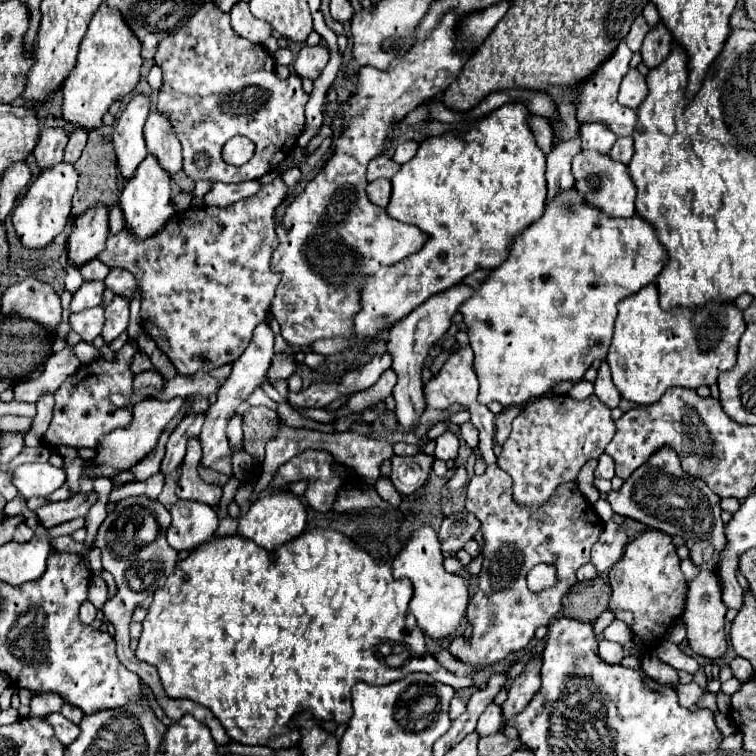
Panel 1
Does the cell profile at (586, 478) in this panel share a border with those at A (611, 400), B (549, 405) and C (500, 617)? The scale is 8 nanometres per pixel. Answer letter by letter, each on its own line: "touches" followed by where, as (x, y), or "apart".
A: apart
B: touches (583, 465)
C: touches (583, 493)

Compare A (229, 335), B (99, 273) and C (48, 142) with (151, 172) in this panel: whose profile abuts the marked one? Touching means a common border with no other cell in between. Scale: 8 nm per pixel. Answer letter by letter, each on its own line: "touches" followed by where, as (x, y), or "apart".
A: touches (149, 235)
B: apart
C: apart

